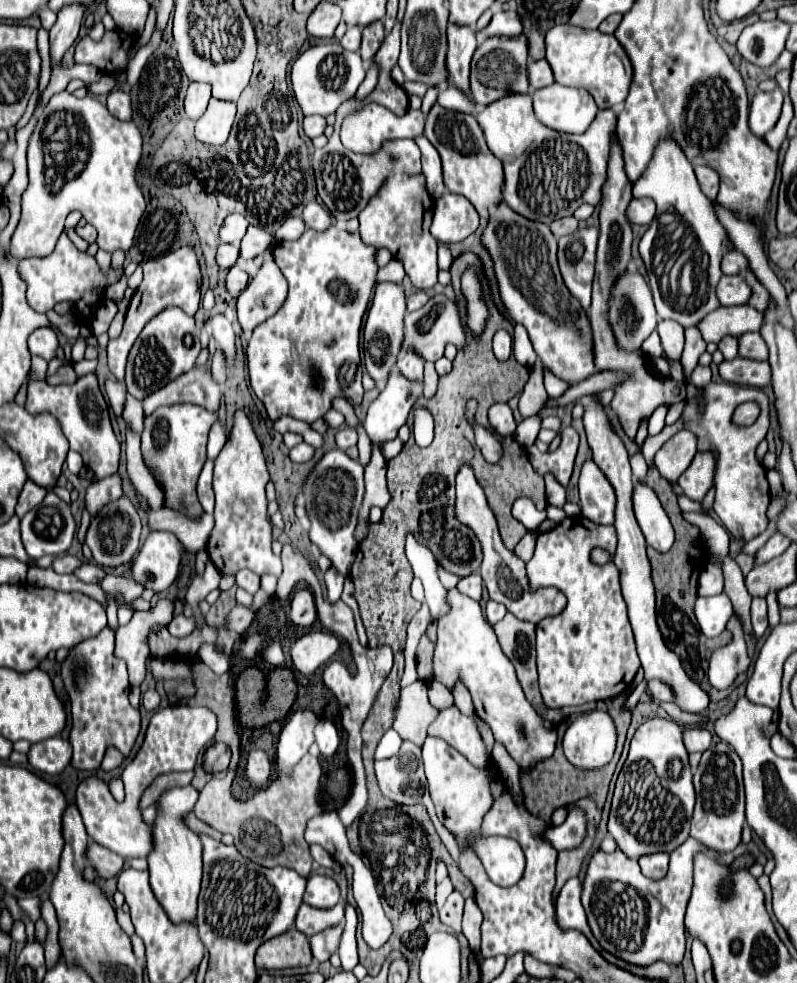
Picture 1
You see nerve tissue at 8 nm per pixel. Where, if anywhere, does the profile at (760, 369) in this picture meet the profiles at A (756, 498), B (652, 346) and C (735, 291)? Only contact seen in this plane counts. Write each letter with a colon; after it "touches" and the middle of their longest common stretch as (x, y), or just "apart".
A: touches (742, 385)
B: apart
C: apart

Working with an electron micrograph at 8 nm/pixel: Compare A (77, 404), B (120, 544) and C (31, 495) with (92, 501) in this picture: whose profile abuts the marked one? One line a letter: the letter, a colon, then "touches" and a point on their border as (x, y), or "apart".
A: touches (107, 476)
B: touches (107, 504)
C: apart

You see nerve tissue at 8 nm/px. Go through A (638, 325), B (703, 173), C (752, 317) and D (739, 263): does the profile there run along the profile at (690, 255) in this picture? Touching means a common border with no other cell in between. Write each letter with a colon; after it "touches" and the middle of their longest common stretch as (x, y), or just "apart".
A: touches (649, 286)
B: touches (699, 185)
C: touches (707, 315)
D: touches (720, 264)

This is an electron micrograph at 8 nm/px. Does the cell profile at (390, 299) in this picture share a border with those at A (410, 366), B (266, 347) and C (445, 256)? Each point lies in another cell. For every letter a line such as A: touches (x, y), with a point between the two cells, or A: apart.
A: touches (396, 360)
B: touches (370, 297)
C: apart

